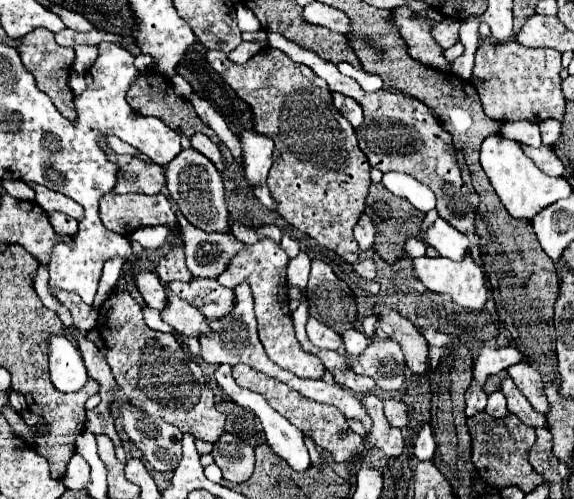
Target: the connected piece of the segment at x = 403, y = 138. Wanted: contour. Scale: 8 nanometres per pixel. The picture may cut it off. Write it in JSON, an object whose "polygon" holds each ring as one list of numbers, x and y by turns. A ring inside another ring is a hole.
{"polygon":[[268,31,266,35,268,35,268,47,280,49,292,61,312,67,312,71,328,83,330,91,340,91,348,97,354,97,362,105,364,123,356,129,356,137,358,137,360,149,366,153,372,167,384,173,402,171,412,175,420,183,428,185,438,199,438,205,436,205,438,215,464,235,472,237,476,233,476,221,478,221,476,217,478,217,478,203,480,203,478,193,474,193,464,185,460,167,456,163,456,149,452,145,452,135,446,131,444,123,440,121,436,111,432,111,432,107,426,107,416,97,410,97,392,89,378,89,374,93,366,93,354,79,342,75,336,65,324,61,314,51,308,51,292,43,282,33]]}

